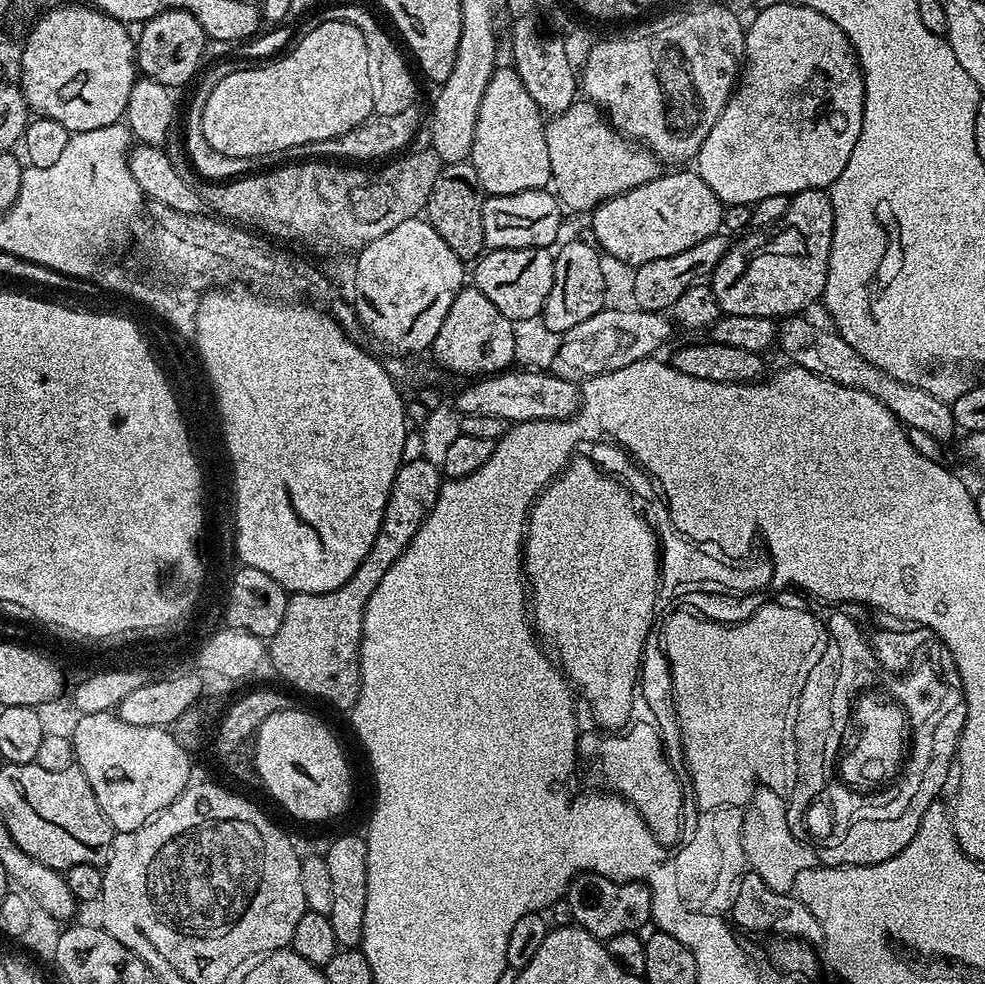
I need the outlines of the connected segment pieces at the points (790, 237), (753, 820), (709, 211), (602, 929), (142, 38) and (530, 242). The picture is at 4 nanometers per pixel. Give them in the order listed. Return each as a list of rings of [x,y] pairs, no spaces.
[[[807,188],[801,192],[797,192],[791,197],[788,205],[788,212],[784,215],[784,219],[779,221],[778,226],[771,230],[760,230],[764,232],[749,231],[747,234],[741,235],[740,240],[731,245],[727,254],[722,258],[722,262],[718,262],[718,266],[713,270],[710,283],[712,285],[712,293],[718,302],[721,313],[733,316],[734,314],[742,314],[743,316],[766,316],[769,318],[783,318],[785,316],[795,316],[803,313],[804,308],[808,308],[812,303],[819,301],[824,295],[824,287],[826,286],[826,274],[828,273],[828,263],[830,262],[830,242],[832,241],[832,231],[834,230],[834,210],[832,209],[832,197],[823,188]]]
[[[767,790],[761,791],[744,812],[741,844],[751,875],[762,878],[770,890],[791,893],[794,878],[802,874],[804,864],[812,864],[812,852],[808,852],[808,848],[800,848],[800,844],[788,836],[788,828],[784,828],[784,811],[781,809],[783,802],[785,797]]]
[[[695,170],[672,171],[676,172],[665,171],[658,178],[604,200],[592,209],[590,219],[595,243],[605,253],[608,251],[624,264],[639,266],[654,262],[654,258],[682,254],[682,250],[690,250],[721,231],[725,205],[721,204],[714,190],[706,186]]]
[[[581,872],[580,875],[574,877],[571,884],[568,885],[566,907],[571,919],[579,927],[586,929],[589,934],[605,942],[618,934],[626,934],[627,932],[639,933],[641,931],[640,928],[649,927],[652,919],[652,895],[644,884],[634,880],[611,880],[593,872]]]
[[[174,10],[172,12],[163,12],[158,14],[153,20],[147,21],[139,29],[138,39],[136,40],[136,58],[139,71],[143,73],[149,80],[157,80],[162,82],[170,89],[179,89],[179,84],[184,84],[196,72],[196,67],[200,64],[200,59],[204,56],[204,44],[206,45],[206,37],[204,30],[198,18],[194,18],[194,14],[183,12],[182,10]]]
[[[542,188],[505,196],[488,196],[482,206],[482,230],[485,245],[489,249],[551,249],[557,243],[556,235],[560,232],[560,212],[562,213],[560,201],[551,191]]]

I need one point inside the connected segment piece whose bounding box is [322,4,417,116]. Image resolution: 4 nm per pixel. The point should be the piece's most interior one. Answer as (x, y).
(394, 88)

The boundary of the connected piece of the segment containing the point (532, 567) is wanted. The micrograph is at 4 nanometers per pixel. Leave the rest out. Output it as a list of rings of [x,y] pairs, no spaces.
[[[576,454],[569,460],[563,472],[543,488],[532,504],[528,513],[526,535],[524,538],[524,555],[522,557],[522,571],[526,577],[526,588],[530,593],[530,619],[539,632],[544,632],[556,648],[560,648],[560,656],[564,656],[564,663],[568,665],[568,672],[584,684],[588,696],[592,696],[592,704],[598,709],[600,720],[604,724],[620,724],[628,713],[629,696],[632,694],[633,676],[636,674],[636,664],[639,660],[640,645],[643,644],[644,632],[647,632],[651,619],[651,603],[653,581],[656,580],[656,549],[652,534],[640,520],[635,509],[633,493],[621,481],[616,480],[604,472],[587,455]]]

